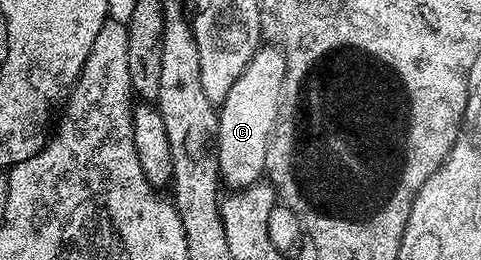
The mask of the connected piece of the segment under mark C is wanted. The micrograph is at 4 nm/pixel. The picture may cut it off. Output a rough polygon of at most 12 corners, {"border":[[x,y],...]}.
{"border":[[259,47],[218,114],[218,171],[263,180],[286,57]]}

